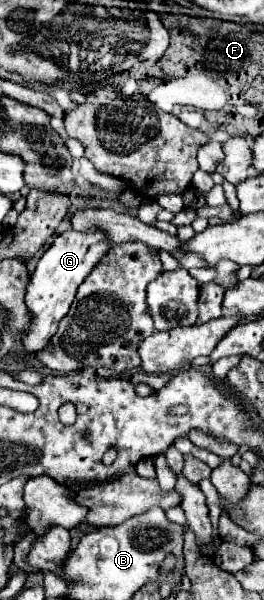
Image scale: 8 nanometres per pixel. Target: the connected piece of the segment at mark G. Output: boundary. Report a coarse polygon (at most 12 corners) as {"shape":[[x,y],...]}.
{"shape":[[104,230],[58,234],[26,290],[24,350],[54,336],[112,248]]}

